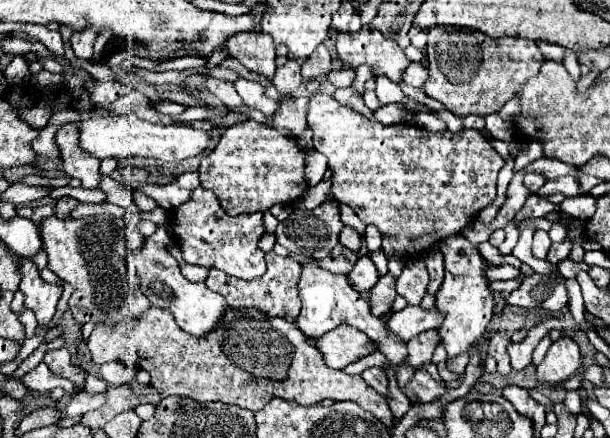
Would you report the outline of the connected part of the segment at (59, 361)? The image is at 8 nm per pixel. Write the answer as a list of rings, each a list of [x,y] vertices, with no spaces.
[[[59,348],[59,350],[47,352],[47,354],[45,354],[45,364],[49,366],[49,370],[51,370],[53,374],[65,376],[65,378],[69,378],[77,388],[83,388],[87,370],[79,370],[77,366],[71,364],[71,356],[69,356],[67,348]]]

